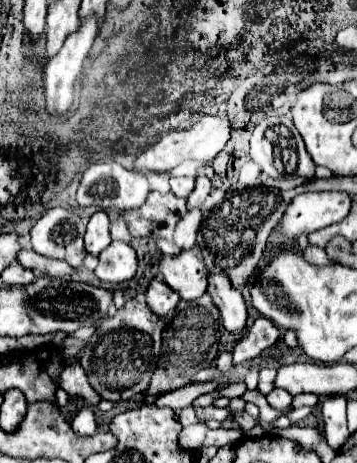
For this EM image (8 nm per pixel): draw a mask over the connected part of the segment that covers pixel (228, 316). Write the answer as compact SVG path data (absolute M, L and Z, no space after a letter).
M209 273L207 281L207 293L211 295L213 305L219 309L225 329L231 333L241 333L247 325L247 305L243 295L231 285L227 275Z

